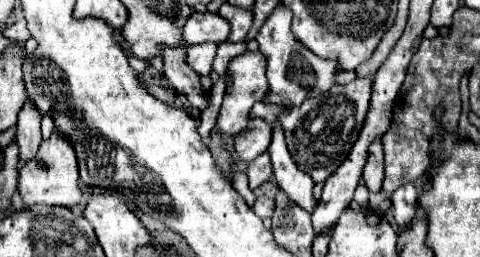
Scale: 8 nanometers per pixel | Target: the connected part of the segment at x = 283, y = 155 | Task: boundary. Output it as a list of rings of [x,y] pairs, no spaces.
[[[280,126],[274,128],[274,134],[272,134],[272,144],[268,148],[270,152],[270,160],[272,160],[272,168],[274,168],[274,178],[278,182],[278,186],[288,192],[290,200],[298,206],[302,206],[304,210],[314,210],[314,206],[318,204],[312,196],[312,188],[314,188],[314,182],[310,180],[310,176],[306,172],[302,172],[290,152],[288,152],[288,146],[286,146],[286,138],[284,138],[284,132]]]

